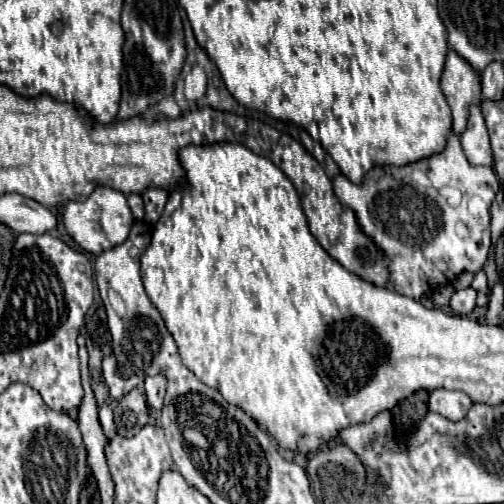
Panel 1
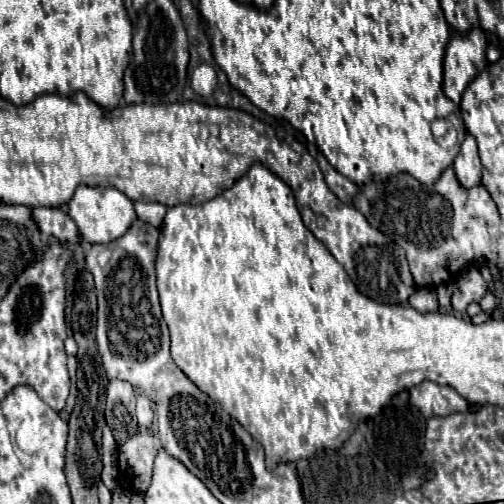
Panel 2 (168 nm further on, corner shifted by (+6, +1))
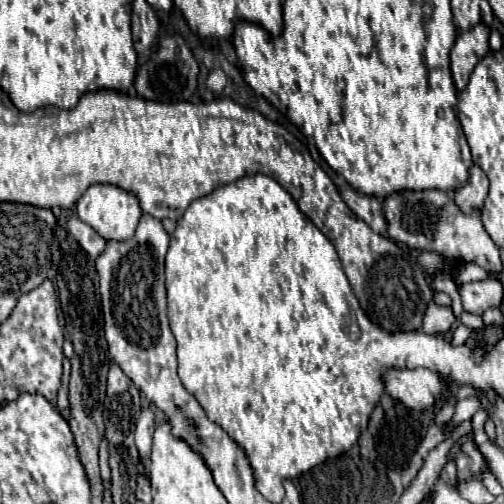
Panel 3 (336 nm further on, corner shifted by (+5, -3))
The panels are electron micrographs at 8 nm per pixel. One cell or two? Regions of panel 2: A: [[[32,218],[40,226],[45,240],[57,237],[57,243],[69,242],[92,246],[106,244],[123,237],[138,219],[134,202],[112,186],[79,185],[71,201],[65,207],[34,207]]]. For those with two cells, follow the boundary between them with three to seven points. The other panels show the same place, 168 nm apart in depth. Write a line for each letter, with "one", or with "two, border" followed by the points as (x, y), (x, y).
A: two, border (66, 208), (77, 226), (85, 244)

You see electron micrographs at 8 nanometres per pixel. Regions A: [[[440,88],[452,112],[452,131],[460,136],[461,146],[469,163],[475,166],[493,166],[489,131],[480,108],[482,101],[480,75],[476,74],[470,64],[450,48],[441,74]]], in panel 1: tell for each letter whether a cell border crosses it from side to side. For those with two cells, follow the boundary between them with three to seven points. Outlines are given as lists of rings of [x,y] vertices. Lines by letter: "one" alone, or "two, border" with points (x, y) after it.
A: two, border (479, 105), (474, 103), (469, 107), (466, 126), (460, 135)

